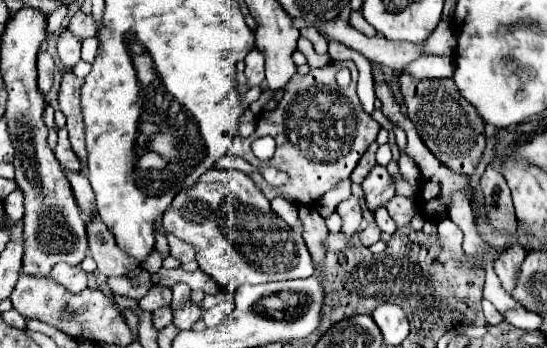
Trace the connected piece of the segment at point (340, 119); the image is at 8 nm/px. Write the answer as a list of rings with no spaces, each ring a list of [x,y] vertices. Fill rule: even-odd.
[[[332,61],[324,67],[310,69],[308,75],[296,73],[288,85],[286,93],[274,111],[262,113],[256,123],[256,131],[252,137],[234,137],[230,153],[246,159],[254,165],[254,173],[250,173],[252,181],[256,181],[258,189],[272,201],[274,197],[290,197],[298,205],[314,205],[318,203],[328,189],[332,189],[340,179],[350,177],[362,153],[368,149],[380,131],[380,125],[362,111],[362,105],[356,95],[358,69],[354,61]],[[340,67],[350,67],[352,83],[348,89],[340,89],[336,85],[336,71]],[[270,135],[276,139],[276,153],[268,161],[260,161],[254,157],[250,143],[254,137]],[[260,167],[276,167],[290,175],[290,183],[272,189],[260,175]]]

